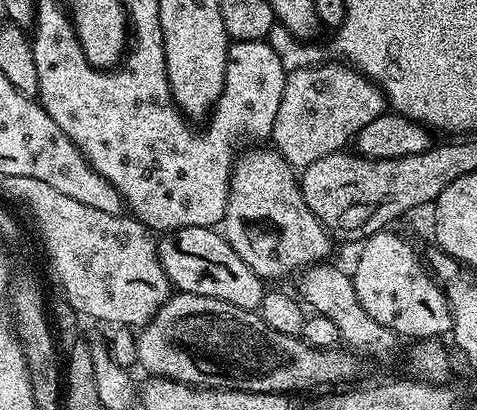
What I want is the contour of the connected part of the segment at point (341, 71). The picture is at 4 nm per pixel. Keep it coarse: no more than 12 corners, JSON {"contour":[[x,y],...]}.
{"contour":[[351,66],[287,72],[270,143],[293,169],[345,150],[367,111]]}

